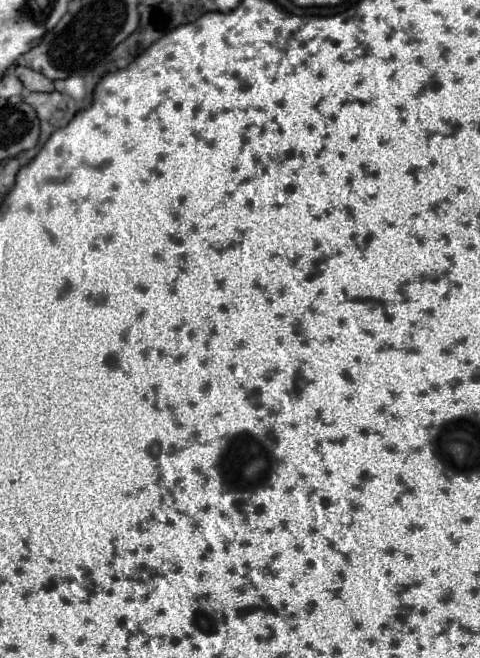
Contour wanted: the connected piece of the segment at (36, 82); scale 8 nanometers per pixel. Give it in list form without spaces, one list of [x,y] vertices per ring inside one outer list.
[[[16,67],[16,75],[28,91],[54,91],[54,83],[28,67]]]

